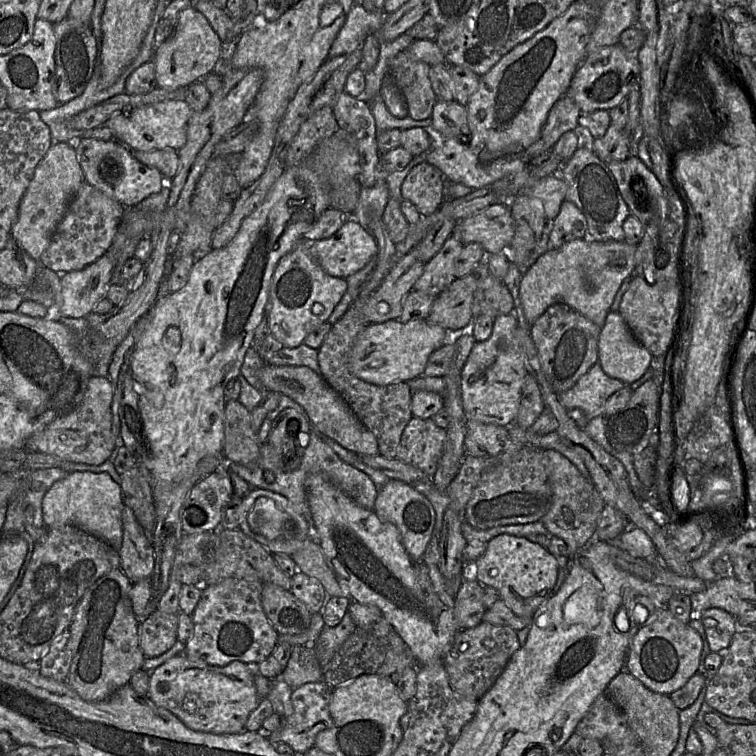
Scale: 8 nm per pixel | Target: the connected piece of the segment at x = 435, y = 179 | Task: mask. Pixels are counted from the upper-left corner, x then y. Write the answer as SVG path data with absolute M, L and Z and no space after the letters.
M422 162L414 166L401 185L401 196L415 205L421 216L433 214L444 201L445 177L433 165Z

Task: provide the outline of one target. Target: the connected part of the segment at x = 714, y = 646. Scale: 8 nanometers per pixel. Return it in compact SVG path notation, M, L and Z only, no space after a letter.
M709 608L702 613L700 620L711 652L724 653L738 631L736 617L723 609Z

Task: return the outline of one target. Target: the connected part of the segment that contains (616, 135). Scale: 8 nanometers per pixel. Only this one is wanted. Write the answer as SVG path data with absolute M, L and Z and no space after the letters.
M611 123L606 134L594 141L593 151L605 163L627 159L630 155L630 146L626 128L620 129Z

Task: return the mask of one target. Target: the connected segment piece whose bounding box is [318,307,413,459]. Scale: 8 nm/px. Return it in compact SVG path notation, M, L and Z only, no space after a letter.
M348 308L344 315L331 325L323 343L318 348L319 373L327 384L333 388L348 404L355 416L376 437L379 454L387 459L395 459L401 435L413 417L411 411L412 390L407 382L397 382L378 386L365 382L349 369L349 354L353 344L364 329L358 318L359 311Z

